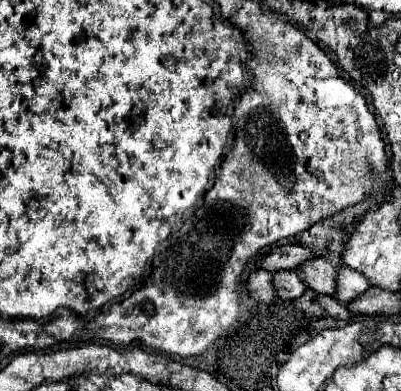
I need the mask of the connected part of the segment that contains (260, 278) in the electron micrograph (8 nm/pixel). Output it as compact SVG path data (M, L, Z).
M254 270L246 280L246 290L256 302L272 302L276 298L276 288L272 284L272 272Z

